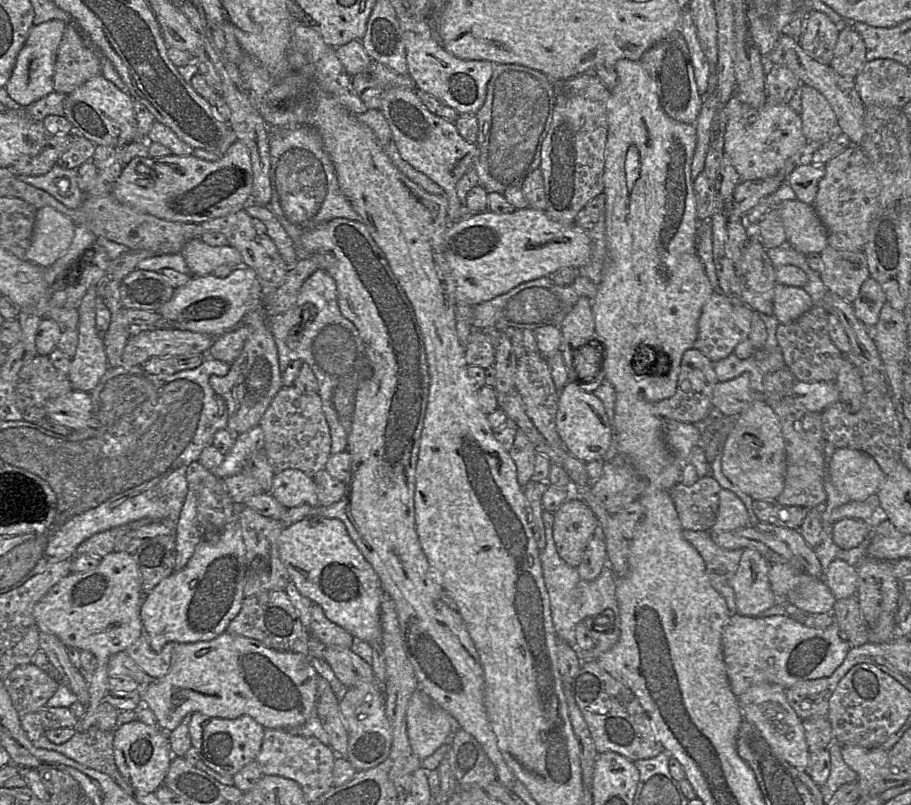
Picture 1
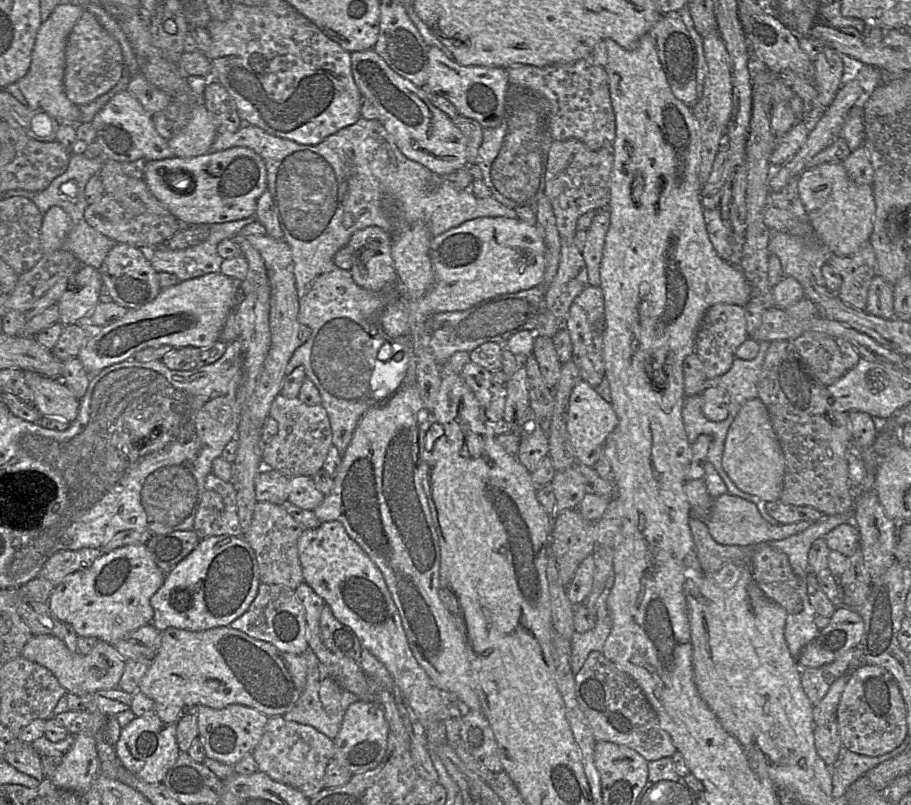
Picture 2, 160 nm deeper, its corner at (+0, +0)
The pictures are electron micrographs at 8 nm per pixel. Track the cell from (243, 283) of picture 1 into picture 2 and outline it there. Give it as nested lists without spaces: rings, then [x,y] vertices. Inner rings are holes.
[[[209,273],[162,289],[151,302],[129,309],[119,320],[94,329],[81,348],[78,359],[89,375],[129,359],[145,348],[171,346],[208,348],[217,340],[229,314],[240,298],[240,283],[222,273]]]

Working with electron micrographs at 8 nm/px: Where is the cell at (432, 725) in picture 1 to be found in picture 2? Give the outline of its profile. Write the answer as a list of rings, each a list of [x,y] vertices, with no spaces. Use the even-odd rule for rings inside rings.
[[[334,520],[321,522],[318,527],[313,529],[304,529],[298,539],[297,546],[303,582],[308,584],[324,600],[340,623],[354,632],[361,647],[367,649],[385,666],[420,724],[428,726],[430,722],[444,722],[449,715],[449,706],[457,704],[457,697],[441,692],[418,664],[409,648],[399,612],[382,573],[361,547],[348,536],[343,525]]]

